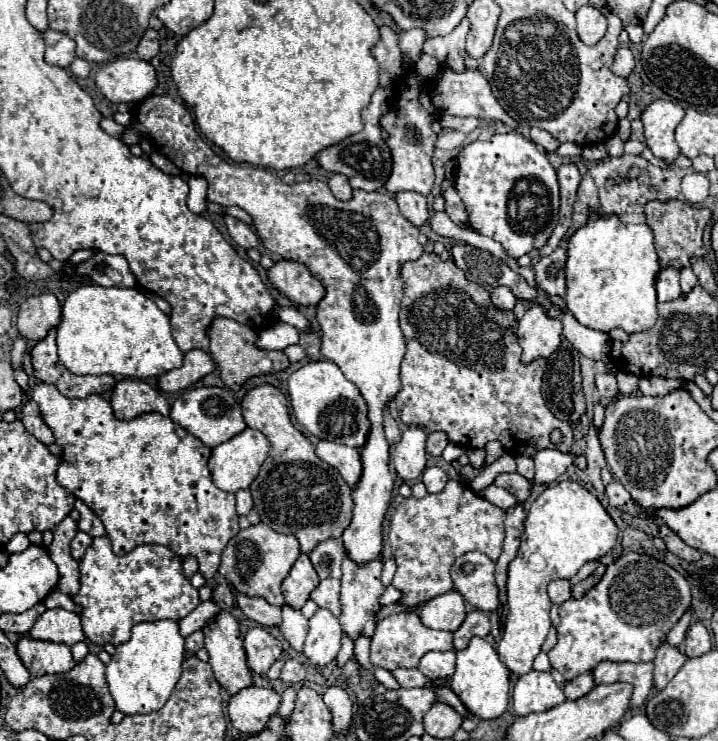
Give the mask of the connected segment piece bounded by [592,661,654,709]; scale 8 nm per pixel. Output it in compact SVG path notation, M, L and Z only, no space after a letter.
M600 661L594 669L596 685L612 685L612 683L630 683L634 687L630 697L630 709L638 709L646 703L646 697L652 689L652 663L614 663Z

